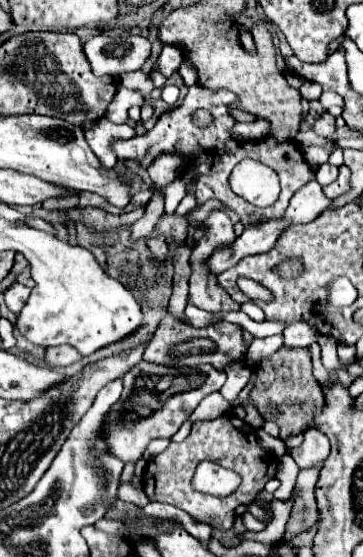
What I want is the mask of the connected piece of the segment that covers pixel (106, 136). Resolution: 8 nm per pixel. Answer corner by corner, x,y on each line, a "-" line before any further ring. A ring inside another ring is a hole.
106,118
98,120
94,128
86,132
86,140
92,148
92,152
100,158
104,168
114,168
118,158
112,150
112,138
132,138
136,132
128,124
114,124

